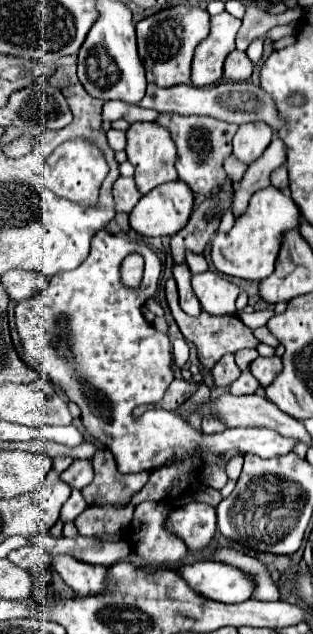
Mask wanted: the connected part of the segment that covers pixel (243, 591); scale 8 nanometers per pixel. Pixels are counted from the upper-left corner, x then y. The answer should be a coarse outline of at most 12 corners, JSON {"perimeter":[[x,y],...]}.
{"perimeter":[[215,561],[181,565],[177,575],[199,595],[247,601],[247,573]]}

